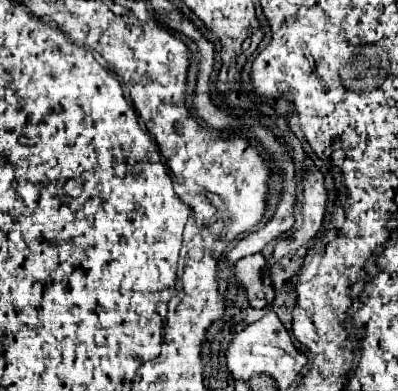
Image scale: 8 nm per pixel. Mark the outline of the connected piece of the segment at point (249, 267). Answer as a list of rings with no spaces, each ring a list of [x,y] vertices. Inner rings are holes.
[[[260,253],[242,257],[240,261],[236,261],[234,277],[238,281],[238,287],[242,287],[246,291],[250,307],[262,309],[274,299],[272,281],[270,281],[270,277],[266,273],[266,261],[264,261],[264,257]],[[266,295],[270,295],[272,299],[266,299]]]

